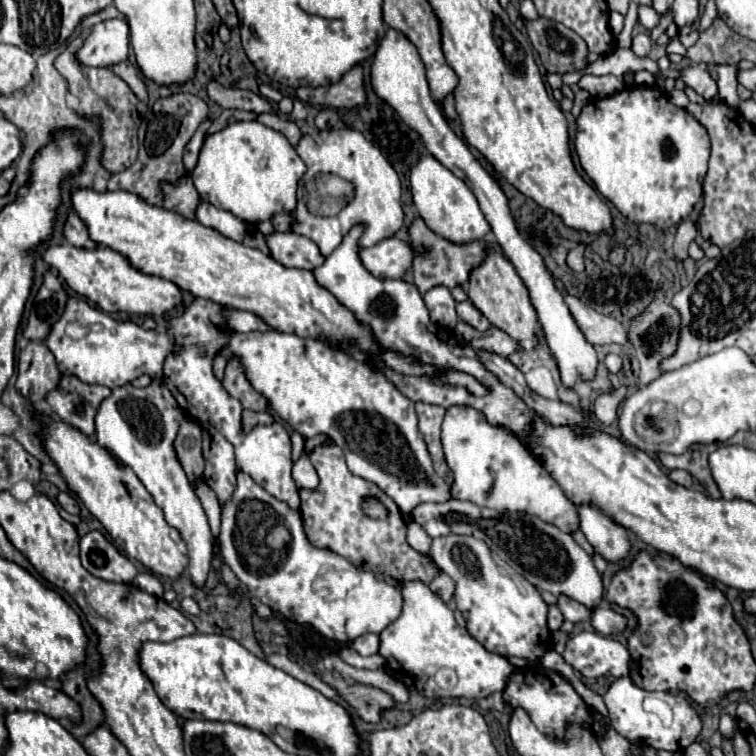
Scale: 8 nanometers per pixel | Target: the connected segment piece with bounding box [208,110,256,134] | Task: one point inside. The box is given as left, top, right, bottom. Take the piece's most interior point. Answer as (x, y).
(227, 117)

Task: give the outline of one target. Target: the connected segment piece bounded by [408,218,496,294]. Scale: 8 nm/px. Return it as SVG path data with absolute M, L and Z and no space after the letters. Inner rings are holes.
M414 218L410 228L408 228L408 244L414 252L414 260L412 260L412 272L414 272L414 286L418 288L420 294L426 294L428 290L436 288L436 286L446 286L446 288L454 288L454 286L462 286L468 282L468 274L474 266L478 266L484 260L484 250L486 246L496 246L490 242L466 242L466 244L454 244L442 236L438 236L436 232L432 232L422 218Z

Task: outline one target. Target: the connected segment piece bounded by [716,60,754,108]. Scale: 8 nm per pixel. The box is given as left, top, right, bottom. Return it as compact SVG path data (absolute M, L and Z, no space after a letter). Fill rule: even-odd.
M742 60L742 64L738 64L738 66L716 66L716 70L718 70L718 96L722 100L726 100L726 104L730 104L730 108L738 108L738 104L740 104L740 98L736 94L738 68L752 68L752 66L754 64L750 64L746 60Z

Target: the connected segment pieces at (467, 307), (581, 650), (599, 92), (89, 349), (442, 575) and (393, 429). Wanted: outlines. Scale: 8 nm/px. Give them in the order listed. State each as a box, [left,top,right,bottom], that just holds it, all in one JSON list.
[[456,300,490,332],[564,632,630,678],[578,76,624,98],[44,298,174,388],[430,572,454,602],[226,330,452,514]]

